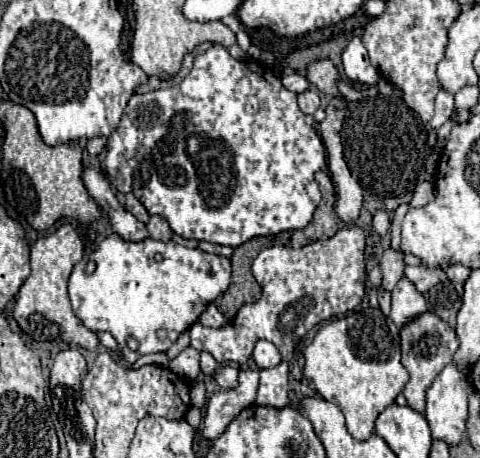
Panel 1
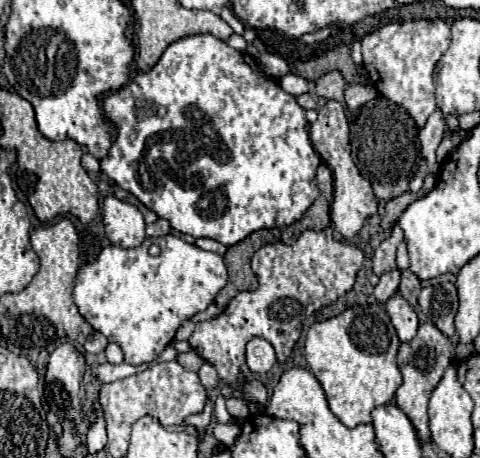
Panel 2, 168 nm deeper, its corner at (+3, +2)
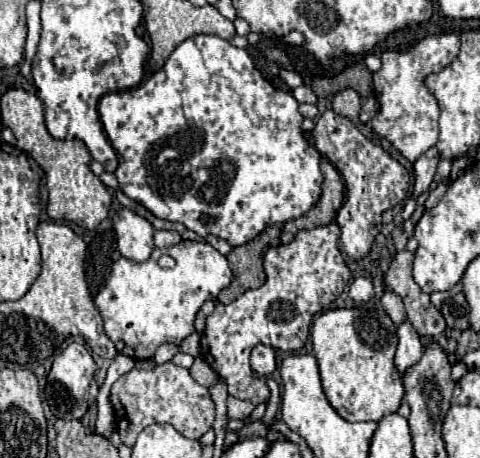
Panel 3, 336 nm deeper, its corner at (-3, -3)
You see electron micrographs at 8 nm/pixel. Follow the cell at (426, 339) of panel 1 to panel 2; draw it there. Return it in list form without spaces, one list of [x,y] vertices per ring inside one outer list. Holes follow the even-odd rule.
[[[426,322],[418,328],[418,334],[412,342],[402,344],[398,350],[398,368],[404,376],[402,386],[396,390],[396,404],[398,408],[410,418],[410,422],[416,428],[416,434],[420,442],[430,442],[430,430],[428,430],[428,400],[432,390],[438,386],[438,382],[444,376],[444,370],[448,368],[452,360],[452,342],[448,336],[444,336],[432,322]]]

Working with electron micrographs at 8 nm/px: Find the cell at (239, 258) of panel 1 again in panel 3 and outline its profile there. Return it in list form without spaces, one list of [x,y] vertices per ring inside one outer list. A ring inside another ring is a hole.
[[[280,225],[266,227],[266,231],[262,231],[254,241],[232,249],[232,253],[228,255],[228,263],[234,273],[234,279],[218,295],[220,303],[228,305],[234,299],[238,299],[242,293],[246,293],[248,289],[256,289],[264,283],[266,277],[262,271],[262,257],[266,253],[266,249],[280,243],[280,231],[282,231]]]

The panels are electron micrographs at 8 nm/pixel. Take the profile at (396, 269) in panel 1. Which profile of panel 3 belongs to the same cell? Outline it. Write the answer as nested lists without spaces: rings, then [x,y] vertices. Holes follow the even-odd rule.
[[[384,291],[384,295],[382,295],[380,301],[382,301],[382,307],[386,309],[386,313],[390,315],[390,319],[394,321],[394,325],[400,325],[406,319],[404,303],[402,303],[402,297],[398,297],[398,293]]]

